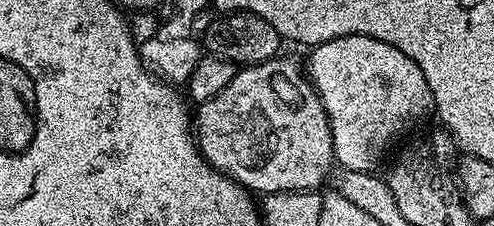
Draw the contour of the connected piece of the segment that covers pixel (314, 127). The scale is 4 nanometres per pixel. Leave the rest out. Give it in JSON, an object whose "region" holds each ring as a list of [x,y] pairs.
{"region":[[[276,55],[260,65],[240,68],[225,91],[202,102],[198,106],[199,114],[196,112],[193,117],[193,132],[203,158],[212,169],[231,177],[255,195],[318,190],[318,185],[327,176],[327,180],[332,176],[331,165],[336,164],[333,135],[319,92],[312,85],[304,66],[283,56]]]}

